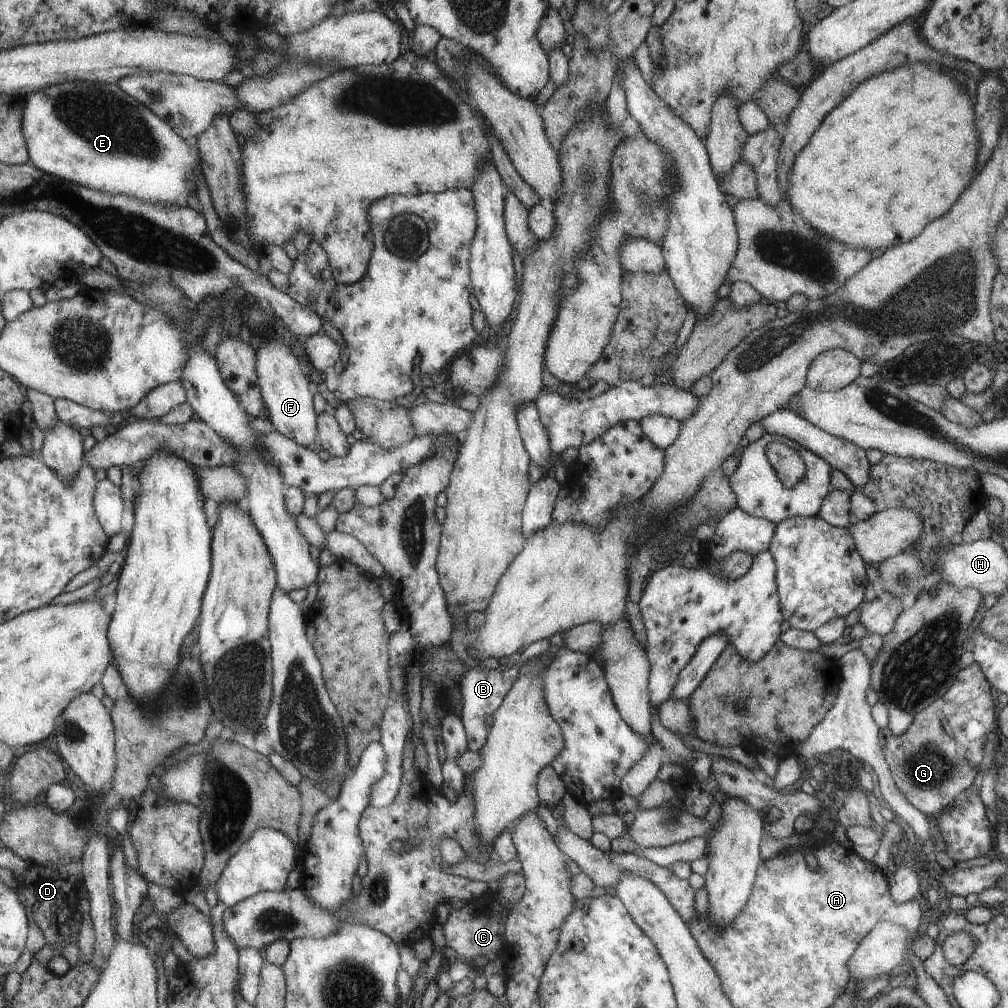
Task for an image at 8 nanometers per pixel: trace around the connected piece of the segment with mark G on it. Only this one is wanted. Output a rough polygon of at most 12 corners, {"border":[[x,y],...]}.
{"border":[[975,662],[883,746],[926,816],[969,788],[996,710]]}

